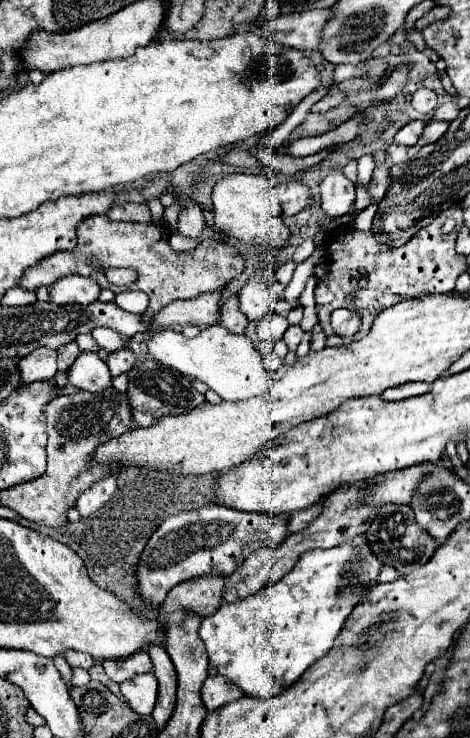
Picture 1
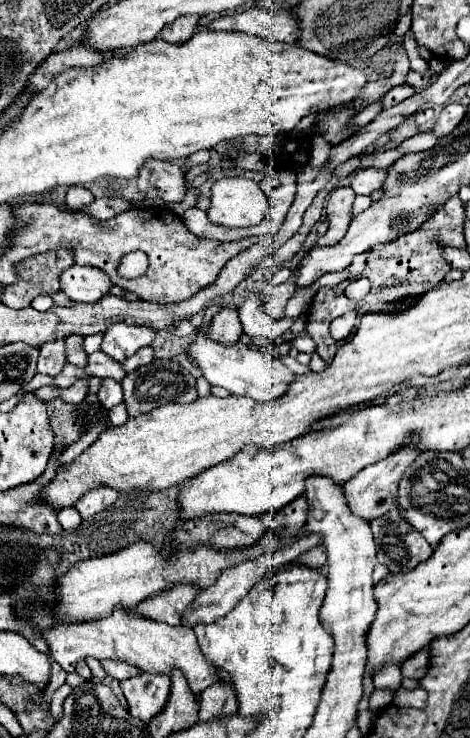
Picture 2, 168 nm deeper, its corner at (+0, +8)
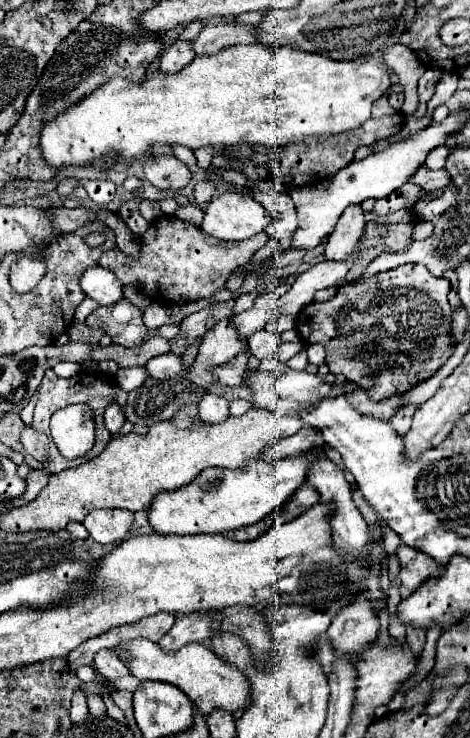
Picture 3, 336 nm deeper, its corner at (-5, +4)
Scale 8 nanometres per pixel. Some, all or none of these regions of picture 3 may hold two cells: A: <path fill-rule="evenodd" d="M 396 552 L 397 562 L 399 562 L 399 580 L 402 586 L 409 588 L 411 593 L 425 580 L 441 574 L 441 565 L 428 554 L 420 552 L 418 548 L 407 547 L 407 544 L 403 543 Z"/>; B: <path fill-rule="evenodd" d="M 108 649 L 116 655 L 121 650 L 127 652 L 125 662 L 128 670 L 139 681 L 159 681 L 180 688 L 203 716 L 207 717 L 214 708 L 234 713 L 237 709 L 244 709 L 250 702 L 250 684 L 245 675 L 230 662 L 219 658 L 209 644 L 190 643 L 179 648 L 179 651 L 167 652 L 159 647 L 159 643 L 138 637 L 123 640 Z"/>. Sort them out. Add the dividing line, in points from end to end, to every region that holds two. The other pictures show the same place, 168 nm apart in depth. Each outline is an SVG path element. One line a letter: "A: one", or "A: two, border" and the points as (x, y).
A: one
B: one

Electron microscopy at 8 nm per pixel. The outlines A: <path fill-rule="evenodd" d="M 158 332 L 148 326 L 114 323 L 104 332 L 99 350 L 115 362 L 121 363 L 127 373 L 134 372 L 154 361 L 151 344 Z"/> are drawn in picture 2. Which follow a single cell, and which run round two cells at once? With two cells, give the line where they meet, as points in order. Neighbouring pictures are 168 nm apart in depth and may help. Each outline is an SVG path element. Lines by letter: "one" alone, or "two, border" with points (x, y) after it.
A: two, border (150, 346), (142, 347), (132, 355), (129, 355), (121, 363)

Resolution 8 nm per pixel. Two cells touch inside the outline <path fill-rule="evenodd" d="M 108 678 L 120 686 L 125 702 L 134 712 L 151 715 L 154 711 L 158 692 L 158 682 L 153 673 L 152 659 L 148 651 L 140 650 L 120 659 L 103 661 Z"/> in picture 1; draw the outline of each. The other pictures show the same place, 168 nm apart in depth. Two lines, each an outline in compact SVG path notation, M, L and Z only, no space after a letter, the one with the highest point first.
M140 650L126 658L105 660L103 668L108 678L115 683L122 684L125 680L130 680L138 674L151 672L153 664L148 651Z
M153 673L138 674L119 684L125 702L134 712L151 715L154 711L158 692L158 682Z

